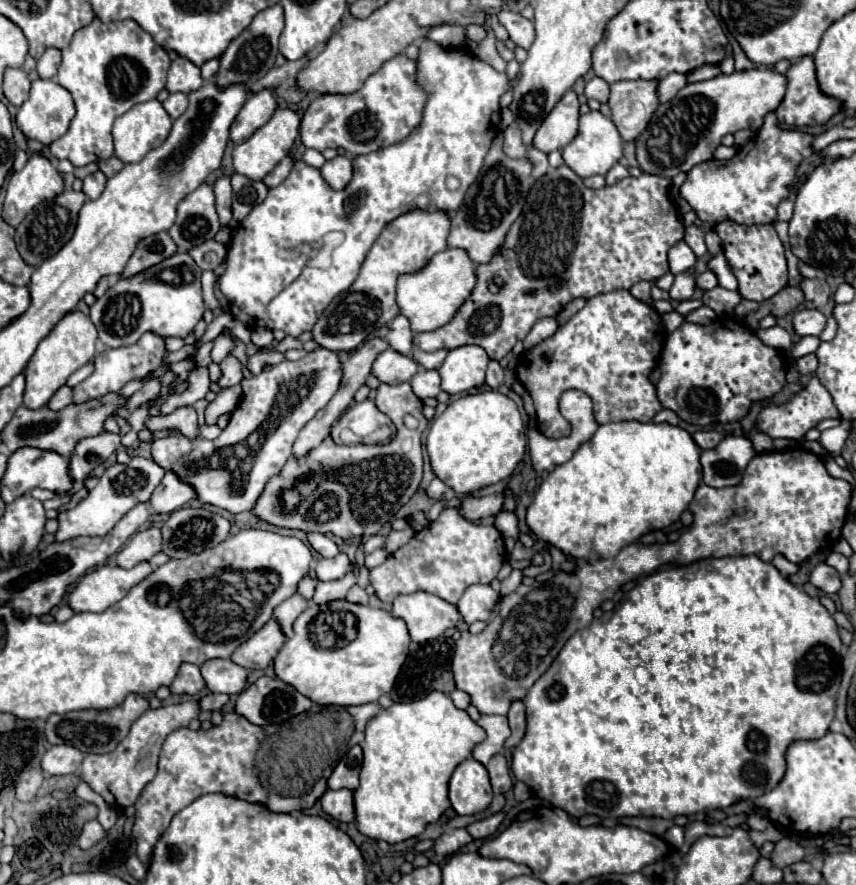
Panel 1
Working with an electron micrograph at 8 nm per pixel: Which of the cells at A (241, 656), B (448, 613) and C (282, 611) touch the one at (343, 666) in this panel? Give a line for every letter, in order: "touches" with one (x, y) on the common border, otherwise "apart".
A: touches (279, 650)
B: touches (403, 621)
C: touches (295, 620)

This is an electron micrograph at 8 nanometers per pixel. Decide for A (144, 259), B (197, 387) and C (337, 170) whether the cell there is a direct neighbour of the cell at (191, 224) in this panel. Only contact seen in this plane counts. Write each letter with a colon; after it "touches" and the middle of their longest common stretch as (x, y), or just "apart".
A: touches (173, 240)
B: apart
C: apart

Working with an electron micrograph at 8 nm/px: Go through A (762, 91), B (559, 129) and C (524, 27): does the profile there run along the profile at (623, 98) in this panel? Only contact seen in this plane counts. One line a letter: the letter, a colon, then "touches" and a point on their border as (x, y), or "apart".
A: touches (648, 123)
B: apart
C: apart

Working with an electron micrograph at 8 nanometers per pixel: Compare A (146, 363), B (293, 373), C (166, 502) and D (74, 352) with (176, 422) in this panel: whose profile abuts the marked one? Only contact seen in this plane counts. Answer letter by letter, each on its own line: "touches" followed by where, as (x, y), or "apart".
A: apart
B: touches (183, 434)
C: apart
D: apart

